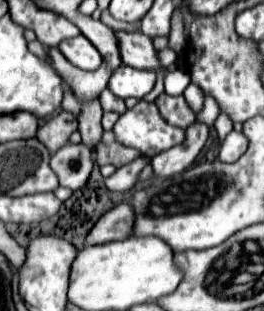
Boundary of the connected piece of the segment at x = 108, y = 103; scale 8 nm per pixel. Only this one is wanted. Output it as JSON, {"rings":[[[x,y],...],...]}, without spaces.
{"rings":[[[108,89],[102,91],[102,95],[100,95],[100,103],[102,103],[102,109],[104,109],[104,111],[114,111],[114,113],[118,113],[118,115],[122,115],[122,113],[126,111],[124,101],[118,99],[116,95],[112,95]]]}

